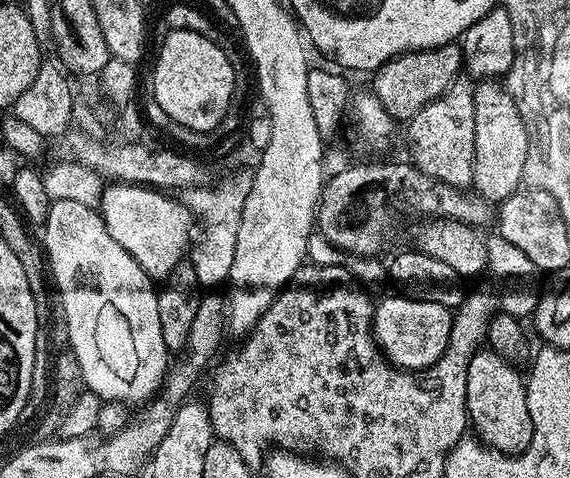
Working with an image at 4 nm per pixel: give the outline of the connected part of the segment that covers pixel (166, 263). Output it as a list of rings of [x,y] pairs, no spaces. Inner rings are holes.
[[[113,182],[104,189],[99,205],[111,238],[157,282],[172,276],[174,268],[186,259],[191,248],[189,235],[195,232],[194,213],[180,199],[172,200],[169,196],[172,195],[140,184]]]

